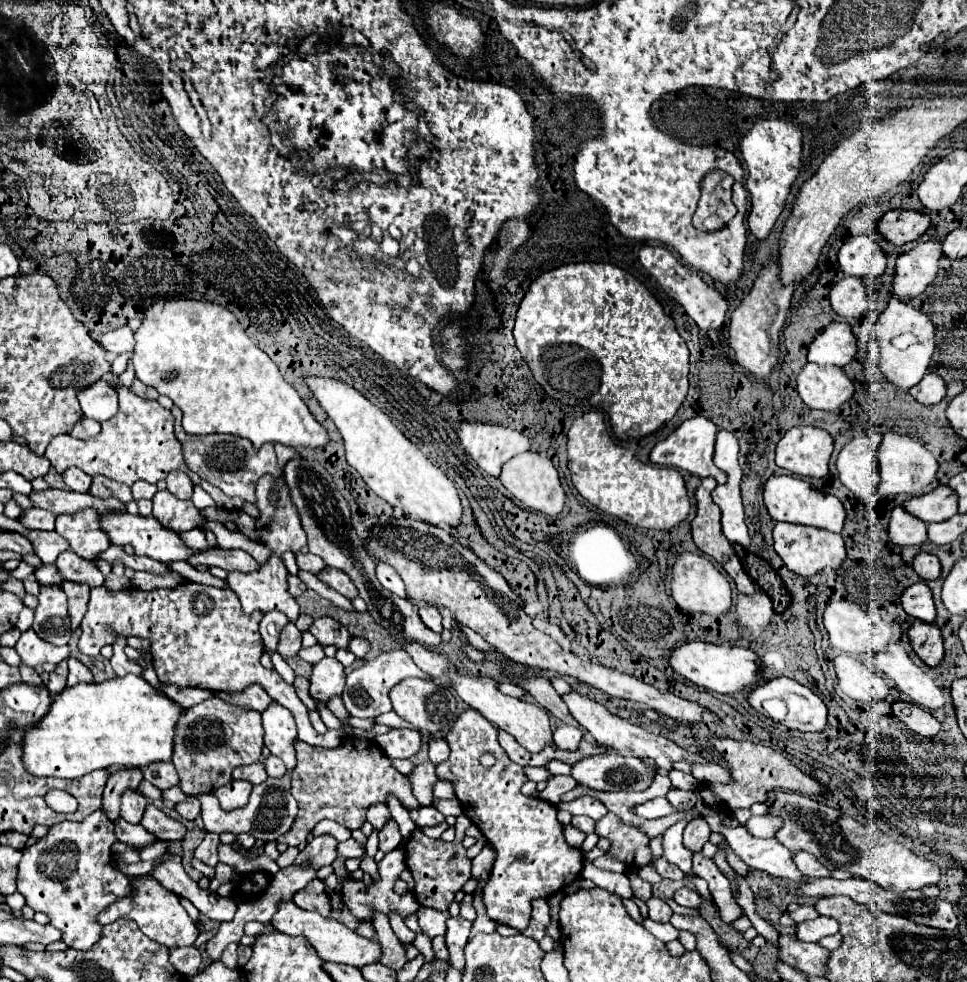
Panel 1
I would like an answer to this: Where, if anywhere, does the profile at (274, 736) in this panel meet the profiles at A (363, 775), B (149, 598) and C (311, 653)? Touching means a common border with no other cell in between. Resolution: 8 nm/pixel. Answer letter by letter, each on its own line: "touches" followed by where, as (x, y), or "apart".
A: touches (295, 755)
B: touches (290, 713)
C: apart

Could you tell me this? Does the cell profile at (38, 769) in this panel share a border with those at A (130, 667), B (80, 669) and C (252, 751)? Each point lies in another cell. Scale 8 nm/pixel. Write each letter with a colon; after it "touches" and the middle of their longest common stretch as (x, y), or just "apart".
A: touches (128, 674)
B: touches (79, 683)
C: touches (175, 735)

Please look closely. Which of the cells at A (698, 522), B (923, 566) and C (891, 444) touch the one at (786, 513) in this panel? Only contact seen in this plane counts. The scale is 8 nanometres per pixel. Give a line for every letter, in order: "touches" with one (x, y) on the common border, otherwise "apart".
A: apart
B: apart
C: apart

